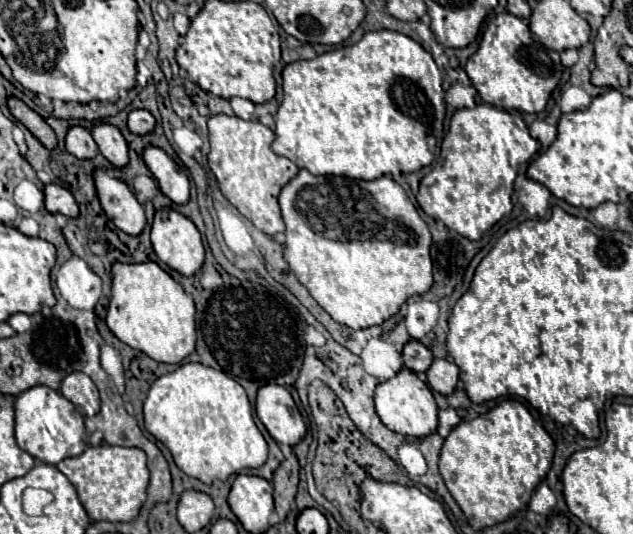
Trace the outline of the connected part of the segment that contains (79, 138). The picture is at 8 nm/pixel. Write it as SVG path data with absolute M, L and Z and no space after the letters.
M80 126L70 128L70 132L66 136L66 150L80 160L90 160L98 154L98 146L96 146L92 134Z

